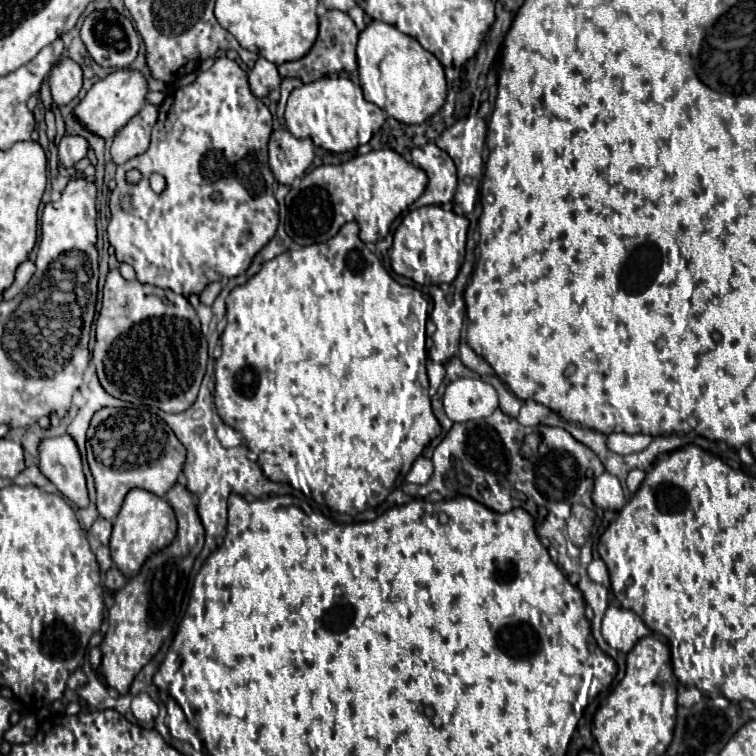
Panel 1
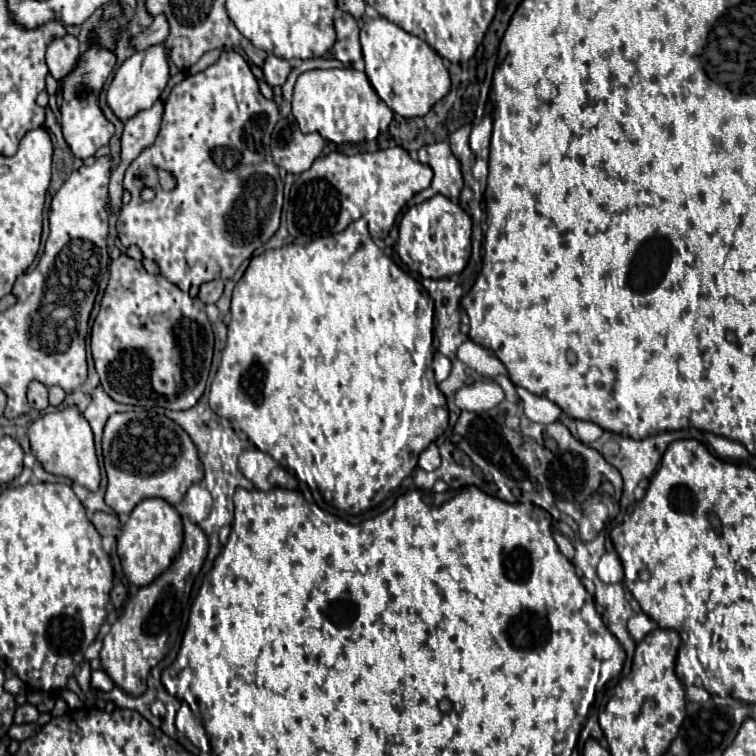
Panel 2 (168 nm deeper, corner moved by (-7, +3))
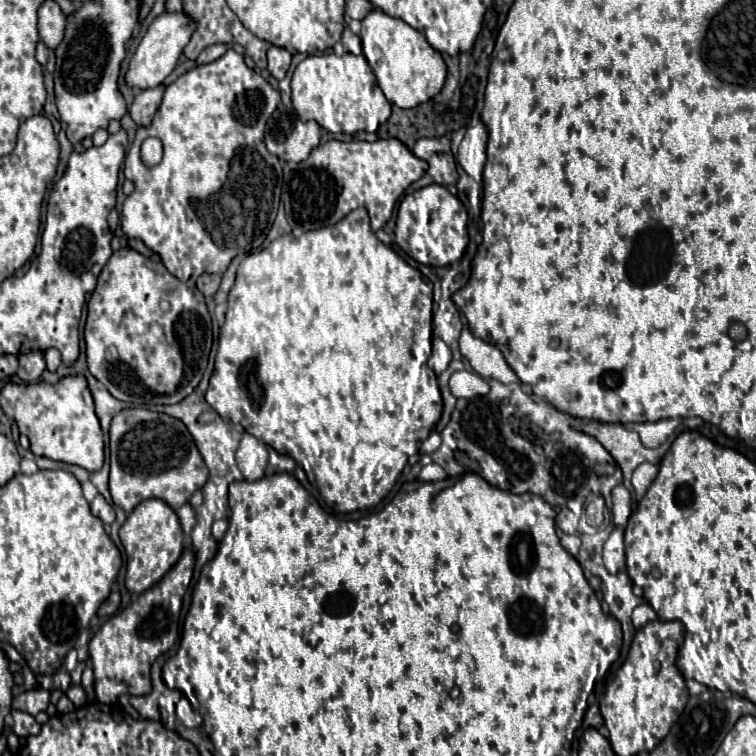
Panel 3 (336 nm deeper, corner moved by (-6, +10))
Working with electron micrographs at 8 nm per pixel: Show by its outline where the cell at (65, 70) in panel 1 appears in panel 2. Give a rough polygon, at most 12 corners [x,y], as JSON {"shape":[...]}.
{"shape":[[74,35],[54,39],[46,49],[46,65],[62,81],[80,57]]}

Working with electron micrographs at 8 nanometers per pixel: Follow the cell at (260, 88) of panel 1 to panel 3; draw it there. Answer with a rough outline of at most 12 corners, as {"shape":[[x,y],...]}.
{"shape":[[271,46],[267,52],[271,76],[281,80],[289,70],[291,54]]}

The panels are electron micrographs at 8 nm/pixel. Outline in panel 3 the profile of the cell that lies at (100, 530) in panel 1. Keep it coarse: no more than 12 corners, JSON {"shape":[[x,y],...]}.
{"shape":[[101,494],[91,502],[91,512],[103,524],[115,522],[115,510]]}

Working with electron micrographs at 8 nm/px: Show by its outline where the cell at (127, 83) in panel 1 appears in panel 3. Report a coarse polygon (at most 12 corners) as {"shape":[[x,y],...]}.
{"shape":[[163,12],[129,62],[133,90],[159,86],[175,68],[195,24]]}

